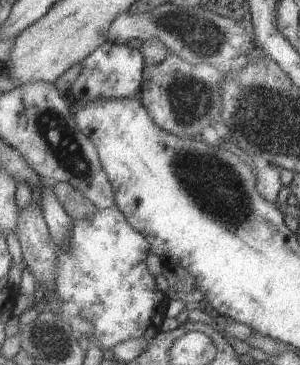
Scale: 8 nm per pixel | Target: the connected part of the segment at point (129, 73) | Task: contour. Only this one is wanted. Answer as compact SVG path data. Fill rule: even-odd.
M105 41L91 55L87 55L79 65L81 65L81 73L77 75L75 81L69 83L69 89L63 91L67 95L71 109L85 107L91 101L113 101L113 99L137 97L141 89L145 59L139 51L127 45L115 45L111 41Z

